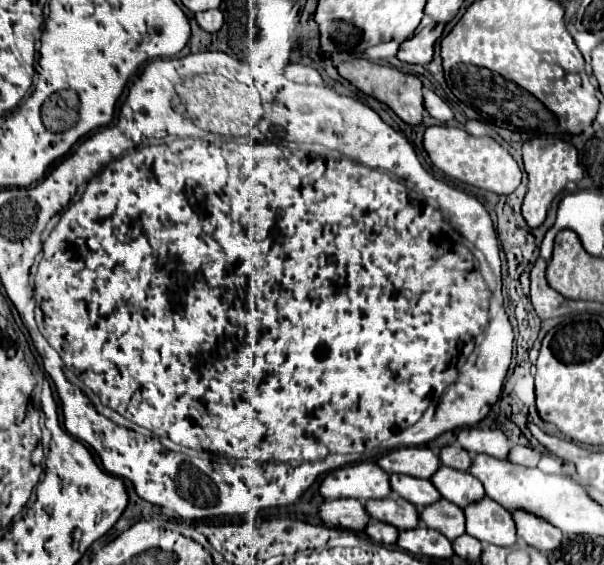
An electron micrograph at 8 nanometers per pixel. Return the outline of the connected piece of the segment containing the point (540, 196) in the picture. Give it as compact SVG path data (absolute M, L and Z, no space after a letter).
M554 135L533 136L530 141L524 143L522 153L524 153L524 169L526 169L528 179L530 179L528 193L526 193L524 203L522 203L522 215L530 227L540 227L546 219L546 213L548 213L552 199L566 187L568 181L578 183L582 179L584 171L580 167L576 147Z

